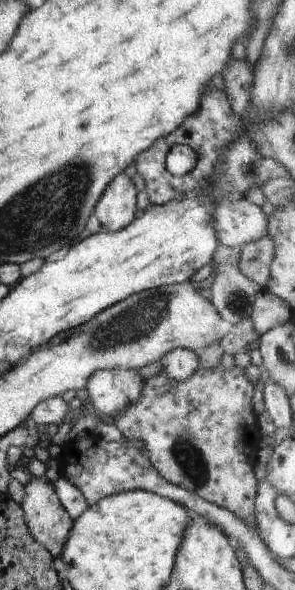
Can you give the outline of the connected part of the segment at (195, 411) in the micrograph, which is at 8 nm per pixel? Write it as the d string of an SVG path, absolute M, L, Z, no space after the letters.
M220 365L214 370L199 367L192 378L178 383L162 371L144 380L144 383L140 400L126 412L117 414L112 422L128 442L141 446L145 457L166 482L193 492L202 500L220 508L228 509L246 526L254 526L257 521L255 502L259 485L254 469L263 442L258 413L252 402L255 385L246 378L245 371L236 366L224 369Z

